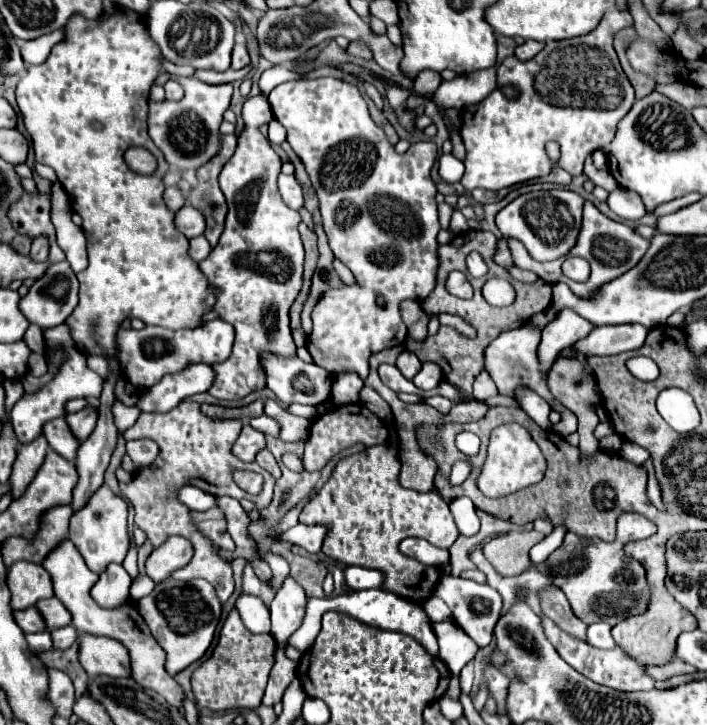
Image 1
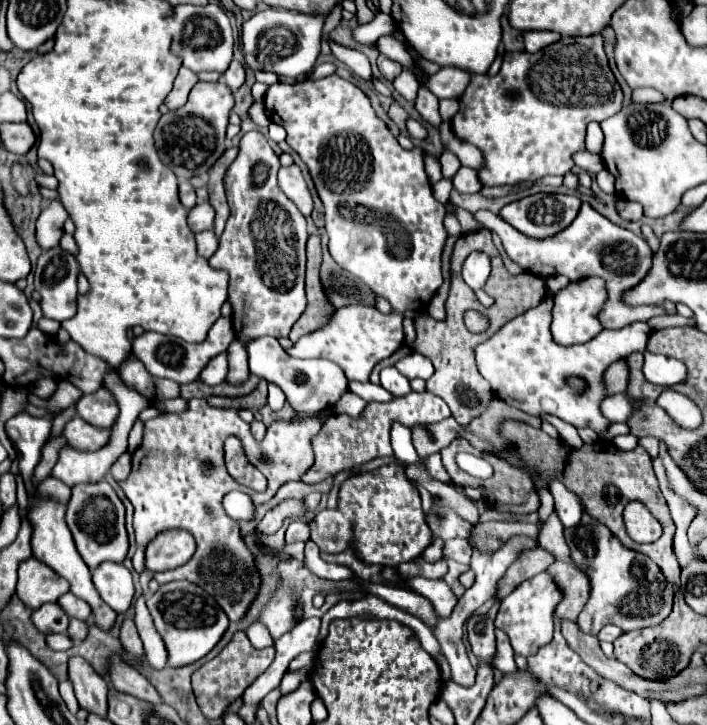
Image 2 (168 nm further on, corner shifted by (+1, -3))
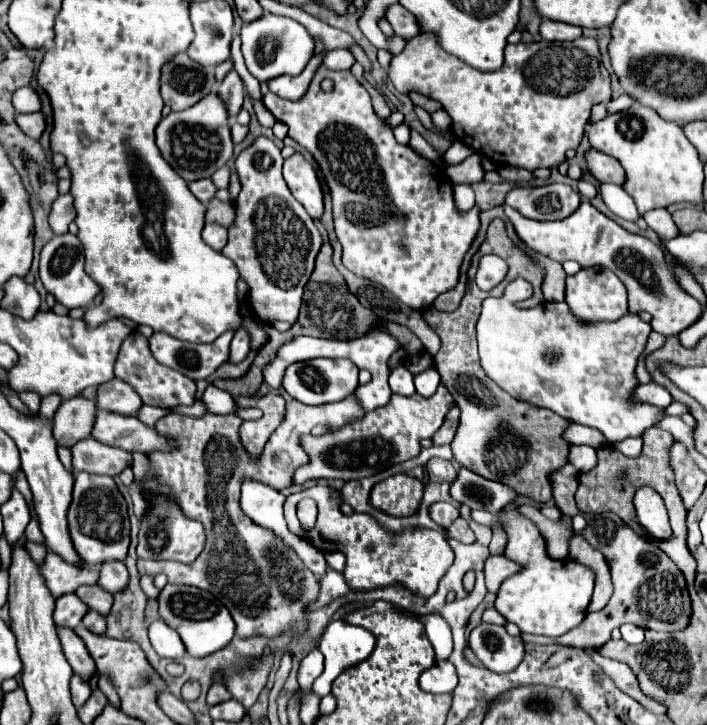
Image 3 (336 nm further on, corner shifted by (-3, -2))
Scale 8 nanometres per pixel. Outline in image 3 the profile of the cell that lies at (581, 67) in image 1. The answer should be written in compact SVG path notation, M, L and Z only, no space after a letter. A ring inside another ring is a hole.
M542 20L540 36L548 42L532 42L532 44L508 44L506 60L496 72L482 72L468 66L464 60L444 52L432 34L418 34L412 38L406 48L392 58L390 64L390 80L398 92L408 94L410 90L422 92L428 98L440 100L444 110L452 118L454 136L468 144L474 152L494 160L496 164L526 168L534 172L536 168L552 168L556 164L566 162L566 152L570 148L578 148L584 136L586 122L590 118L590 110L594 104L608 104L612 100L612 84L610 74L602 64L598 40L582 36L578 26Z

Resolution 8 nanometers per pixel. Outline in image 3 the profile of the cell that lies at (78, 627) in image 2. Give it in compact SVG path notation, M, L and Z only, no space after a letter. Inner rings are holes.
M88 610L82 622L84 622L84 626L86 626L92 634L104 634L104 630L106 630L106 620L104 620L104 616L100 616L100 614L94 612L94 610Z

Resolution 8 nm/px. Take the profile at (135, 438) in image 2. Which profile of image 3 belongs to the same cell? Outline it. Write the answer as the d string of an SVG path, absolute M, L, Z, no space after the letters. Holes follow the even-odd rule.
M142 406L140 408L140 412L136 414L136 418L142 422L142 424L146 424L146 426L154 426L156 424L156 420L158 418L162 418L164 414L168 414L170 410L164 410L164 408L156 408L156 406Z

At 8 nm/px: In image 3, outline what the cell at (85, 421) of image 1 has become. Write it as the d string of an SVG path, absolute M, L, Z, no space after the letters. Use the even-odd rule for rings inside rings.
M112 378L110 382L104 382L96 392L96 406L98 410L108 412L120 412L122 416L136 416L138 408L142 406L140 396L132 390L130 384Z

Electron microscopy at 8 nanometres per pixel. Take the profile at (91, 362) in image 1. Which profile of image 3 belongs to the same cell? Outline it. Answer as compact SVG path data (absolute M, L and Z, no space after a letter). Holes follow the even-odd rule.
M84 438L72 446L72 466L76 472L116 476L132 464L132 454L106 446L94 438Z

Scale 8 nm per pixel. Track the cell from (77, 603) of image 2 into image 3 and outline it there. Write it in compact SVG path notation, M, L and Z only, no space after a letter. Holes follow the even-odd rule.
M92 584L92 586L80 586L76 590L76 596L80 596L80 600L84 600L84 604L88 604L90 610L102 612L102 616L106 616L110 612L112 606L112 594L108 594L106 590L102 590L100 586Z

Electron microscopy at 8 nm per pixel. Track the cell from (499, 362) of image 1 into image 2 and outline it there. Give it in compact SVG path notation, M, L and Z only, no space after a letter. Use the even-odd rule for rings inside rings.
M544 297L544 301L514 317L500 331L496 331L490 339L476 347L476 365L480 375L492 385L492 391L498 399L504 399L508 405L536 415L556 415L574 427L590 427L600 437L606 437L606 429L610 421L602 415L600 403L606 399L604 371L610 363L632 355L636 351L644 356L644 377L650 383L672 387L676 383L684 383L688 377L686 365L668 355L654 355L646 349L646 341L650 337L648 323L630 323L622 329L604 329L600 335L590 339L584 345L560 345L552 339L550 331L552 323L552 297ZM568 377L580 377L586 383L584 391L574 391L568 385Z

